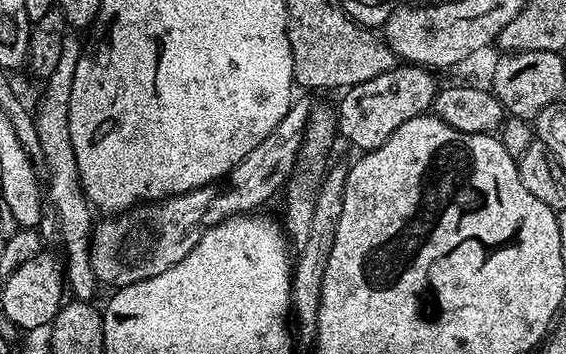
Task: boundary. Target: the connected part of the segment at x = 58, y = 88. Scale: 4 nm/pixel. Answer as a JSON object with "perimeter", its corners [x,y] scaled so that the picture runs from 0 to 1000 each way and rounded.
{"perimeter":[[[125,102],[113,105],[108,124],[108,161],[101,167],[101,192],[80,223],[83,243],[69,277],[69,302],[60,302],[64,379],[78,432],[76,469],[83,480],[80,548],[97,579],[94,613],[101,630],[102,664],[118,692],[118,740],[115,729],[115,808],[125,819],[141,853],[161,853],[166,831],[178,816],[178,799],[168,782],[161,743],[161,653],[164,585],[147,540],[136,475],[136,441],[129,429],[129,395],[122,384],[122,260],[129,260],[129,203],[136,203],[136,169],[143,150],[143,119]]]}

